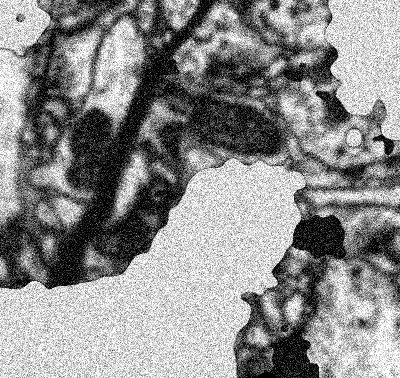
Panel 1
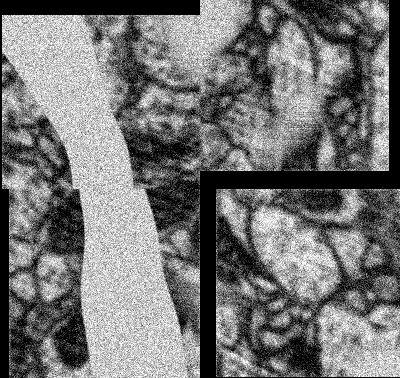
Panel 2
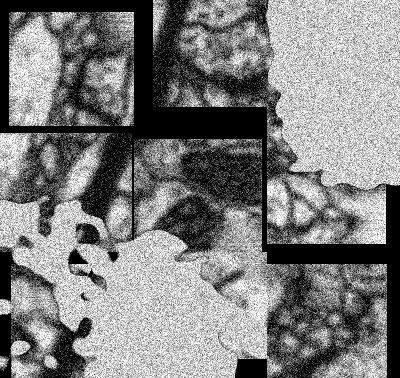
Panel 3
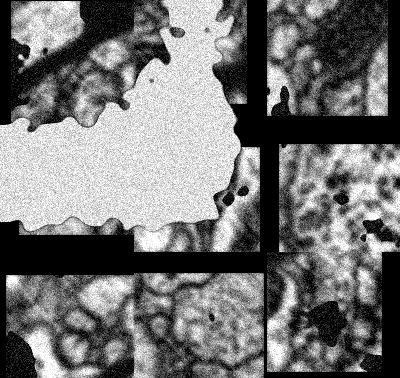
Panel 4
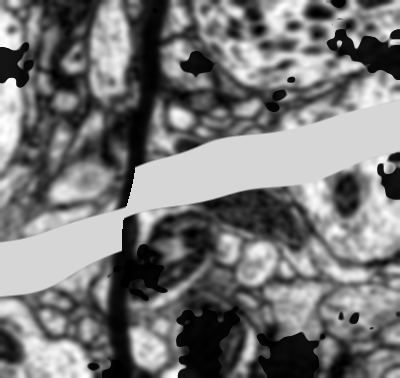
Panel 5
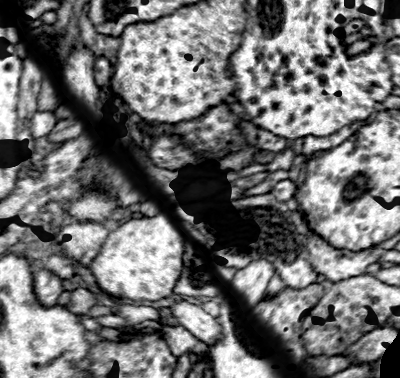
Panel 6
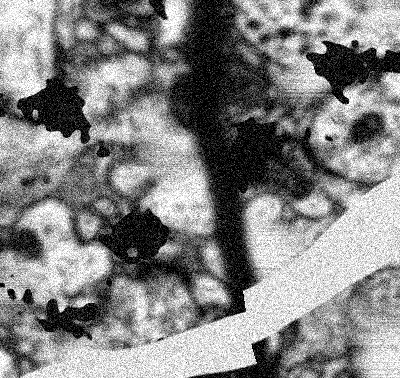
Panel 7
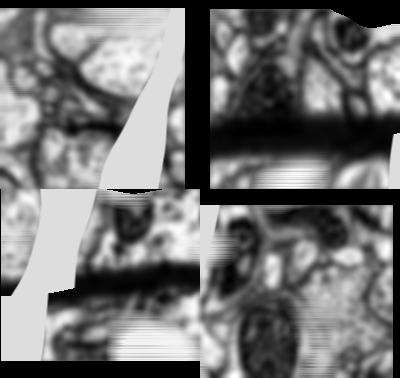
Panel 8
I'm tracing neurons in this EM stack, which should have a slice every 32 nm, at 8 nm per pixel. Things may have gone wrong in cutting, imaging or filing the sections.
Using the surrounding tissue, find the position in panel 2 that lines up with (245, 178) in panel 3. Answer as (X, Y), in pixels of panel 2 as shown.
(157, 202)

